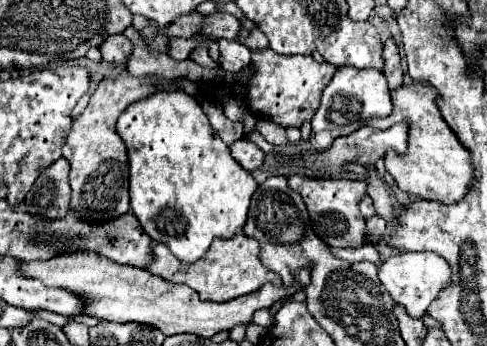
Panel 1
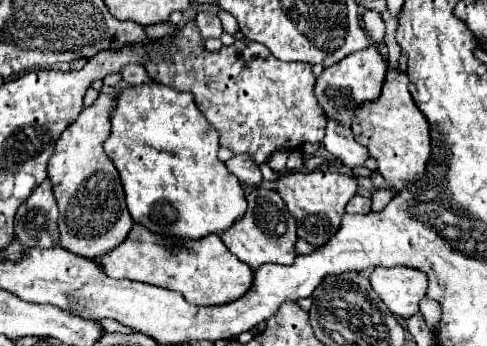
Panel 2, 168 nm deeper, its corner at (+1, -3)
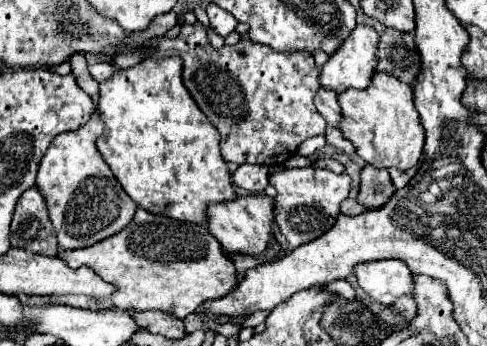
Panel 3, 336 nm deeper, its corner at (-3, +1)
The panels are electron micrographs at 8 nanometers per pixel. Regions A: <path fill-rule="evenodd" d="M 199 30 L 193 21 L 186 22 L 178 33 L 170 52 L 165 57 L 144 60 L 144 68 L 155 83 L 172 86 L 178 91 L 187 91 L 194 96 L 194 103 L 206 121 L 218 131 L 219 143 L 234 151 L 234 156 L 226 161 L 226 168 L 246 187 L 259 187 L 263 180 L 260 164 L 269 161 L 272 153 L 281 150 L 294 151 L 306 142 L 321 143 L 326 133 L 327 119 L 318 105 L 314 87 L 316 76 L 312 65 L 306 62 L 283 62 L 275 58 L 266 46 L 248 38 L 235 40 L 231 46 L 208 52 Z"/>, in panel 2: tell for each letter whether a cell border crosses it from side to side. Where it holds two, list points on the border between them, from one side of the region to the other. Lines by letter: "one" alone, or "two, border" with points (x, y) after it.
A: two, border (235, 154), (246, 153), (259, 165)

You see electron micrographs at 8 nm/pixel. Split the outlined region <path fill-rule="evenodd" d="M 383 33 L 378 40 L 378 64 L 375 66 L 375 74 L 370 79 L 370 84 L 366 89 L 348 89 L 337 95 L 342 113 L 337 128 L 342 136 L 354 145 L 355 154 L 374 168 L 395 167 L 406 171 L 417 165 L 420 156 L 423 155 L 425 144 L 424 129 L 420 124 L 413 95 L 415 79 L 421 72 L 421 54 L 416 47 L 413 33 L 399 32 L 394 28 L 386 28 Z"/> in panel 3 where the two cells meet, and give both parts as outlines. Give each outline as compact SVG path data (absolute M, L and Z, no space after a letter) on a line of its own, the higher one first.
M386 28L378 40L378 64L375 73L394 75L414 87L421 72L421 54L416 47L413 33Z
M378 72L370 79L370 84L366 89L344 90L337 95L337 99L342 113L342 119L337 128L342 136L354 145L355 154L358 154L362 160L378 169L395 167L395 169L406 171L417 165L420 156L423 155L425 136L414 103L413 87L400 81L394 75Z

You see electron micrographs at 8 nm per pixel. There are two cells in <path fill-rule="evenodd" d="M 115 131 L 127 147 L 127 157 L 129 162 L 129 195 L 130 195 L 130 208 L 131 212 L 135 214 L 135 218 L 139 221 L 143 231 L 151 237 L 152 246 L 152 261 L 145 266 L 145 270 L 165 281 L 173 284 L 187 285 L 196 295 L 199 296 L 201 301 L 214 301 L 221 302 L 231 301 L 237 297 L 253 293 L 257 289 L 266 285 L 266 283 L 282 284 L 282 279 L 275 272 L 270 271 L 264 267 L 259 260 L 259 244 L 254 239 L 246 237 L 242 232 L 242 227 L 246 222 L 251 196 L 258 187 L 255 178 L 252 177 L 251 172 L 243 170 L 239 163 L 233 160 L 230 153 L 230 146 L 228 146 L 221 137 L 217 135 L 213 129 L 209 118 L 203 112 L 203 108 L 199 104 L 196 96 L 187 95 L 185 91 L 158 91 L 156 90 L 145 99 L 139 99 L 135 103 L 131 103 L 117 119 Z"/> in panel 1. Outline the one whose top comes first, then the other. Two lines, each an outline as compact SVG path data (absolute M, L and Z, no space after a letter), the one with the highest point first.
M156 90L145 99L139 99L135 103L131 103L117 119L115 131L127 147L127 157L129 162L129 195L131 212L135 214L135 218L139 221L143 231L151 237L152 242L165 243L167 247L173 252L178 259L184 263L195 263L201 257L205 256L213 239L222 238L227 239L235 237L235 235L242 233L242 227L246 222L251 196L258 187L255 178L252 177L251 172L243 170L239 163L233 160L230 153L230 146L228 146L221 137L217 135L213 129L209 118L203 112L203 108L199 104L196 96L187 95L185 91L158 91Z
M242 232L227 239L213 239L205 256L195 263L184 263L171 252L165 243L152 242L152 261L145 270L173 284L187 285L201 301L231 301L237 297L253 293L266 283L282 284L282 279L275 272L264 267L259 260L259 244L246 237Z

